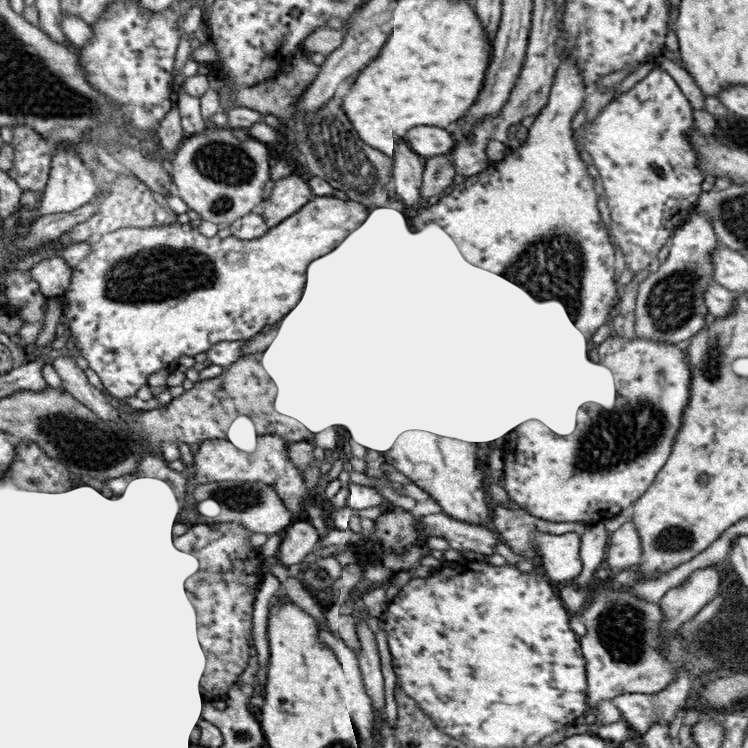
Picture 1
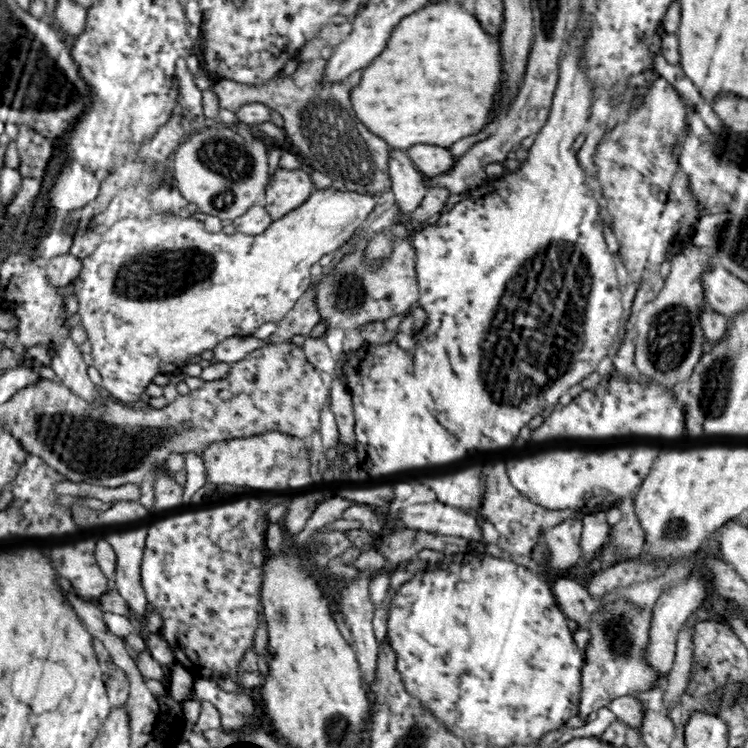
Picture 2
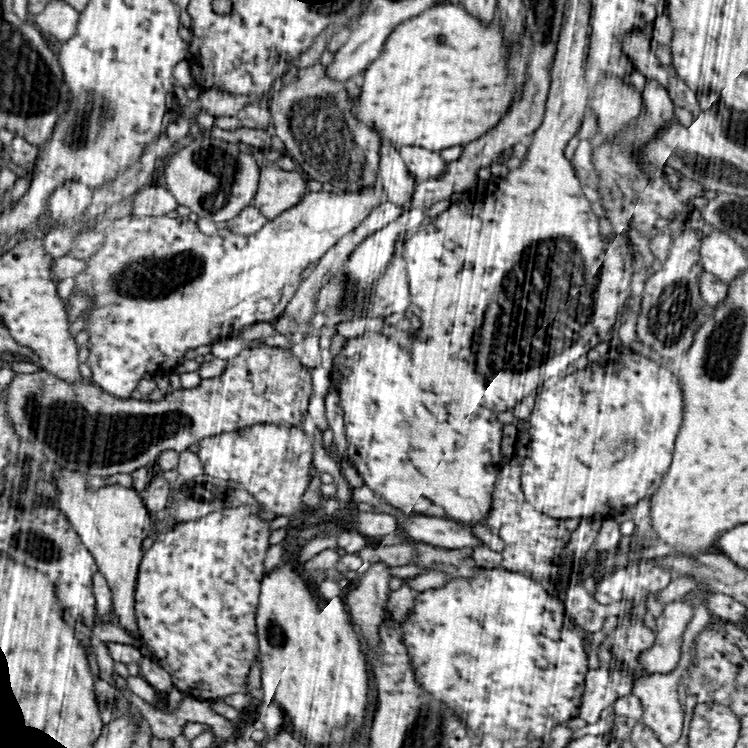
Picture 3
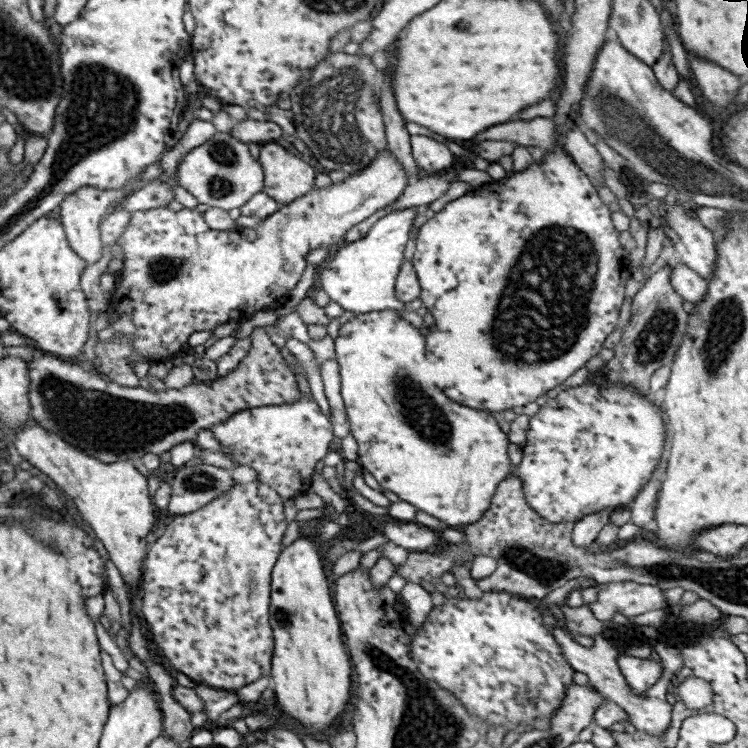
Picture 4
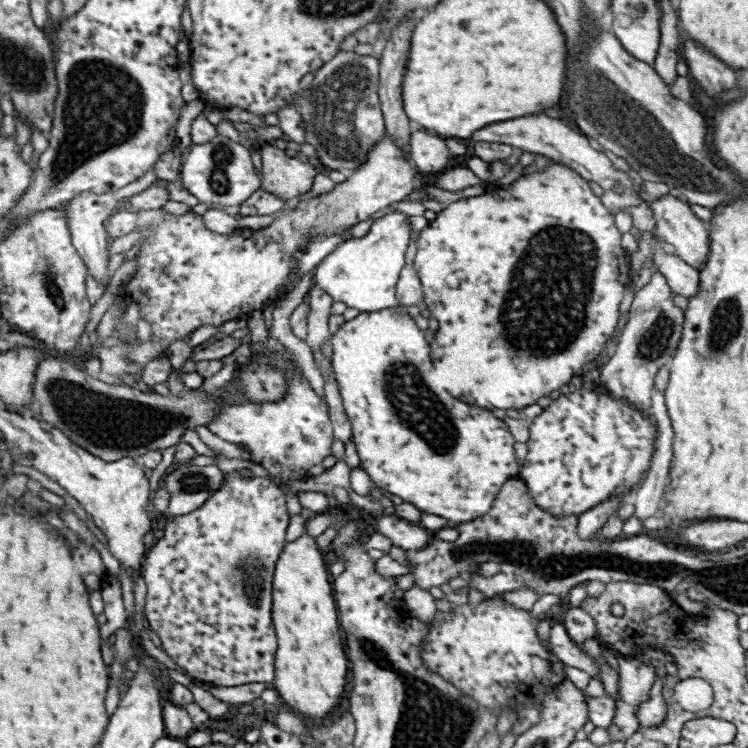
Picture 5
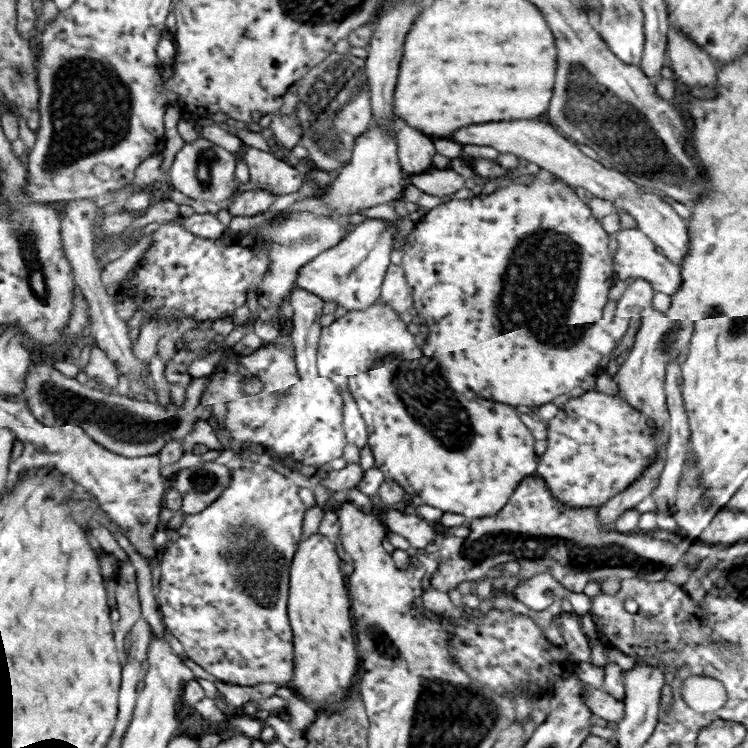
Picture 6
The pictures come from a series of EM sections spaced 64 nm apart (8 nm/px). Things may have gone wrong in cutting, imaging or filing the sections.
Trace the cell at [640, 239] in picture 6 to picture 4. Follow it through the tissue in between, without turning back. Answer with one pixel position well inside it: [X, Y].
[687, 283]

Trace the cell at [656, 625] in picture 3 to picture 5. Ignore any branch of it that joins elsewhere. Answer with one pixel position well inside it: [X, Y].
[634, 680]

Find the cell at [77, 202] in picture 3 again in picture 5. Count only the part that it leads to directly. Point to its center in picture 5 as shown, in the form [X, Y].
[85, 216]

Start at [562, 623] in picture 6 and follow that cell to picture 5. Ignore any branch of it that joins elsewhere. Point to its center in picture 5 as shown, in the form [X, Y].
[559, 641]

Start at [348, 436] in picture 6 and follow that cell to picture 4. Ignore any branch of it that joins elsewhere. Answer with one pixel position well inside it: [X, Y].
[329, 370]

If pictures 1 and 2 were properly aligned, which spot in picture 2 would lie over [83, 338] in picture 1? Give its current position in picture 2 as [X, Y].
[84, 337]

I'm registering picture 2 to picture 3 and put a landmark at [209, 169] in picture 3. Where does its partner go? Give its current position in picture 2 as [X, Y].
[217, 166]

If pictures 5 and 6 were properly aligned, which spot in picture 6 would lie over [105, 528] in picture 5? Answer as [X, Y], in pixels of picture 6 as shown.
[119, 526]

